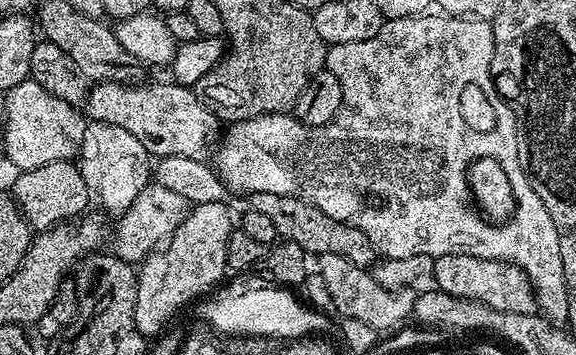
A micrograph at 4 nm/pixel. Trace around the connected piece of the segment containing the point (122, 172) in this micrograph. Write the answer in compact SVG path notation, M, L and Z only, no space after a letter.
M96 120L88 121L80 157L79 172L87 188L113 214L128 209L137 194L150 183L153 172L151 157L141 142L121 126Z

